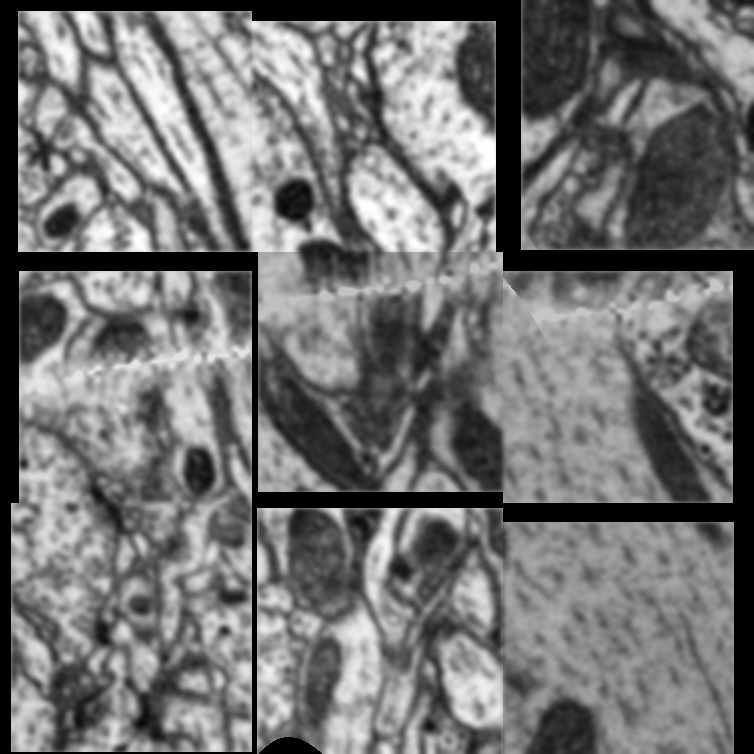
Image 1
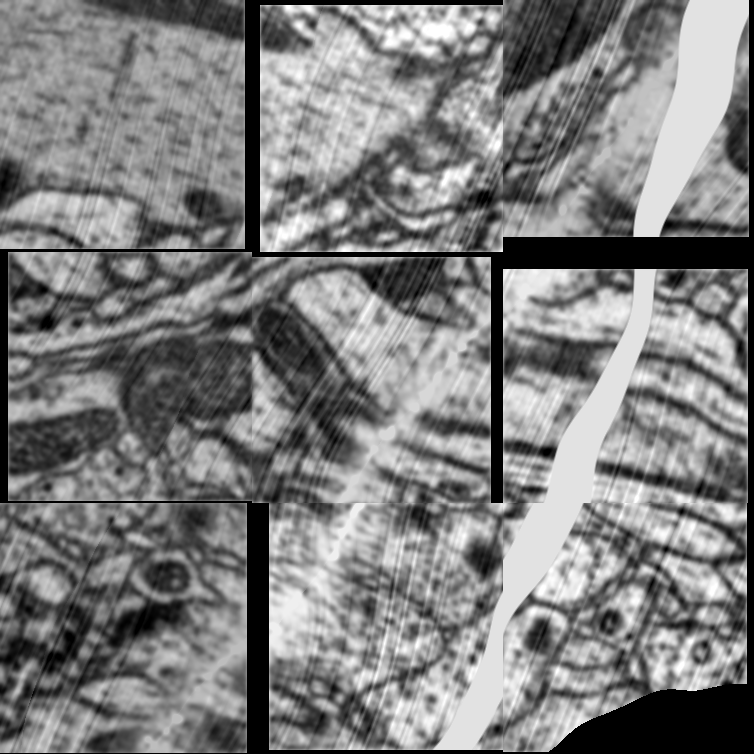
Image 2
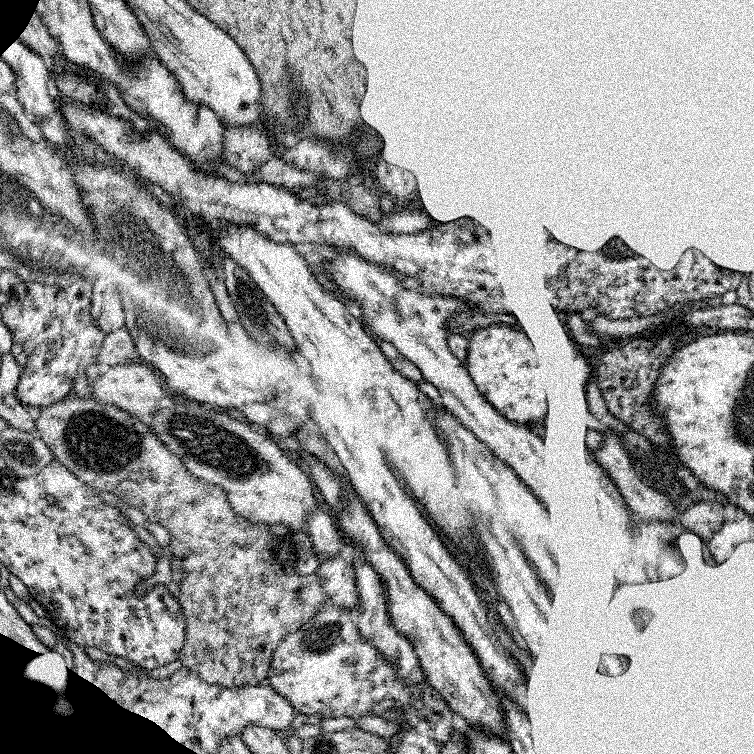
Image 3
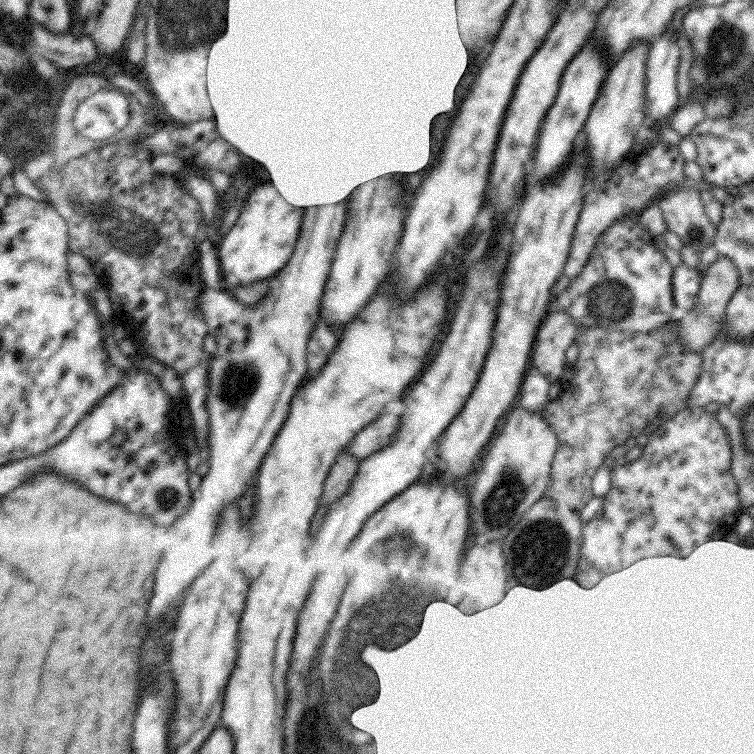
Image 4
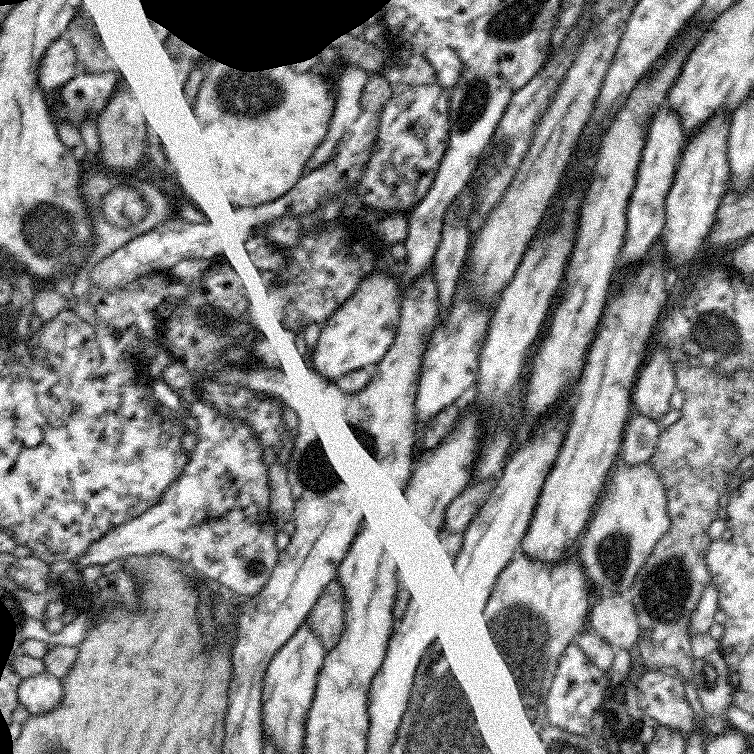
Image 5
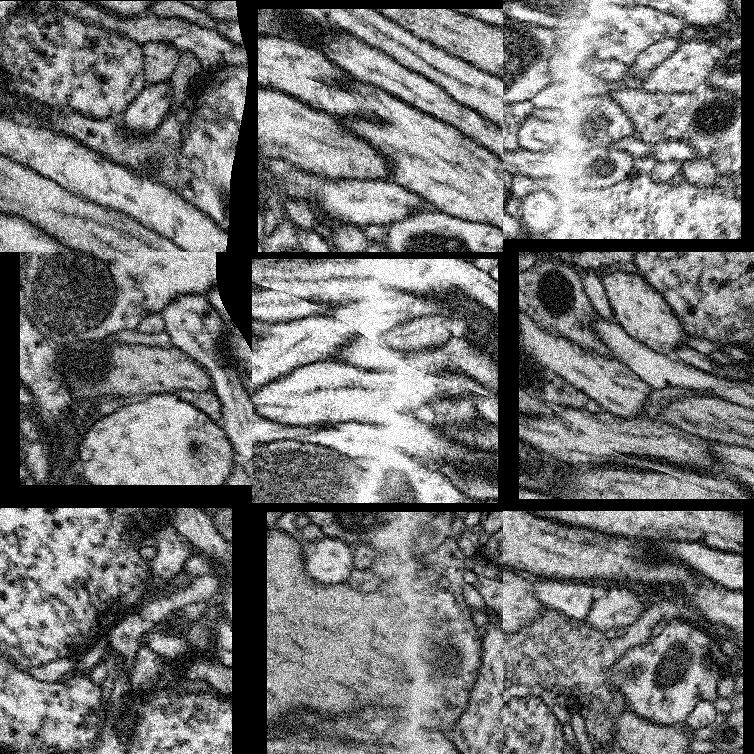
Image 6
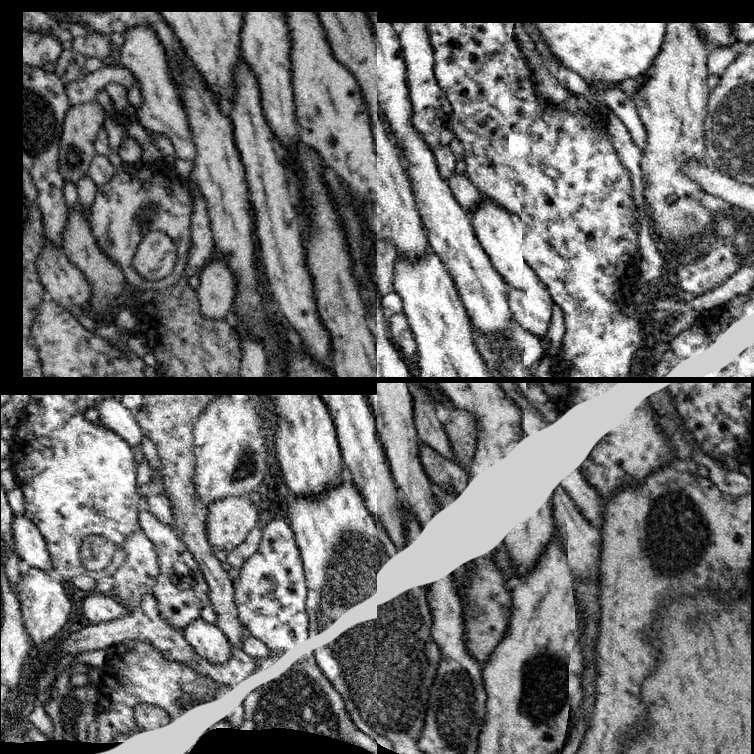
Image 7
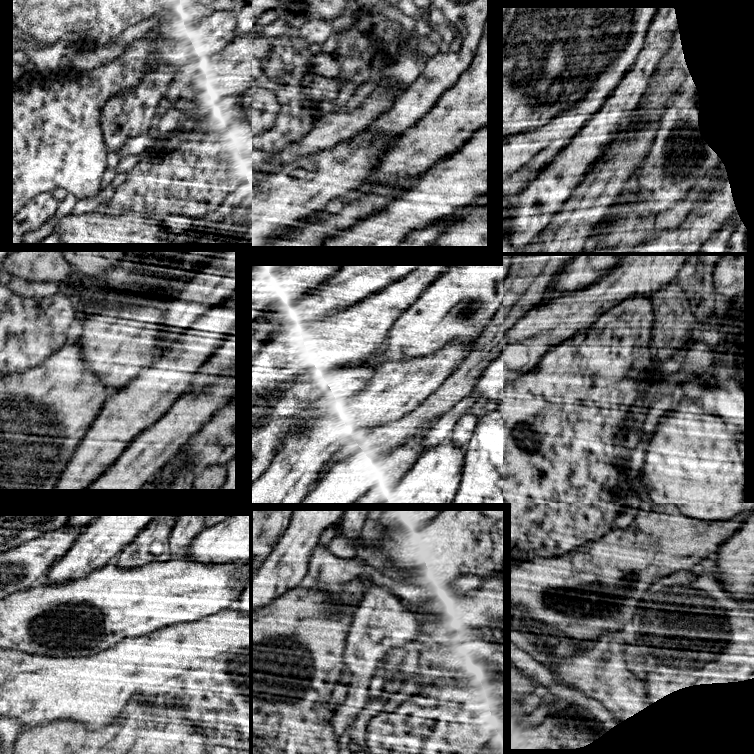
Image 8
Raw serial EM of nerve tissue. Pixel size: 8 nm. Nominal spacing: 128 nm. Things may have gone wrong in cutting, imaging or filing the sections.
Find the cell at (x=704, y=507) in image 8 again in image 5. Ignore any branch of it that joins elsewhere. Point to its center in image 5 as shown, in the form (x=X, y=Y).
(x=253, y=125)

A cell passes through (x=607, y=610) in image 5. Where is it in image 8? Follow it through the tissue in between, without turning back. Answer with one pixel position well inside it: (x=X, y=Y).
(x=34, y=261)

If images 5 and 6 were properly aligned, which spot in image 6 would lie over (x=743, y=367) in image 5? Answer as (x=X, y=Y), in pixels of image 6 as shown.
(x=650, y=683)

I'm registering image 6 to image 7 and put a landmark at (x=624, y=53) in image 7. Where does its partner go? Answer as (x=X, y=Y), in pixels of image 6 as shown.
(x=132, y=420)

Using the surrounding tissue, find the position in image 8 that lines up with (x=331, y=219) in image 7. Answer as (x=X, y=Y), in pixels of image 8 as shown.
(x=370, y=302)

